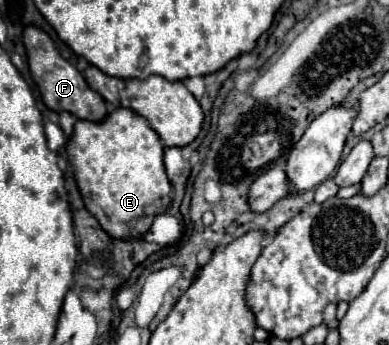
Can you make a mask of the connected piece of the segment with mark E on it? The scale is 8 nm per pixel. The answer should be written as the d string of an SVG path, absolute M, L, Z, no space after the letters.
M115 109L103 121L77 119L65 151L69 163L73 165L75 181L83 195L85 207L109 235L115 235L117 239L129 239L131 235L139 235L139 239L143 239L151 227L153 217L167 211L167 207L171 205L171 183L165 175L163 165L163 141L135 111Z

